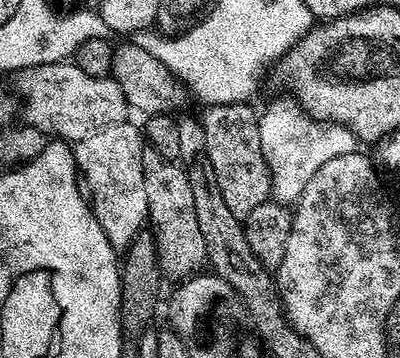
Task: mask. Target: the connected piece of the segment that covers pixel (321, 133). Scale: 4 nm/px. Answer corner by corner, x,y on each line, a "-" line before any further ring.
294,97
279,98
267,111
259,114
261,132
261,152
265,152
265,164
269,164
271,173
271,198
276,202
294,204
299,201
301,192
317,176
317,172
329,160
337,156
356,153
355,133
334,122
317,122
308,118

